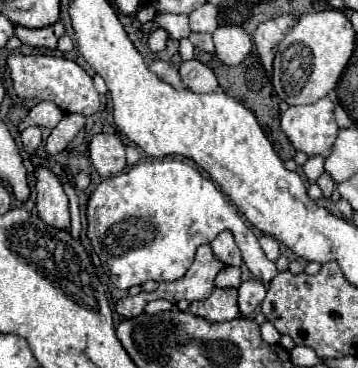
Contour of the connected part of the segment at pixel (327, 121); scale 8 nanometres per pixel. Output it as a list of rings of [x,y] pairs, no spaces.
[[[329,97],[319,99],[315,105],[289,107],[281,115],[281,131],[289,137],[291,145],[307,157],[329,157],[339,131],[333,109],[335,101]]]

